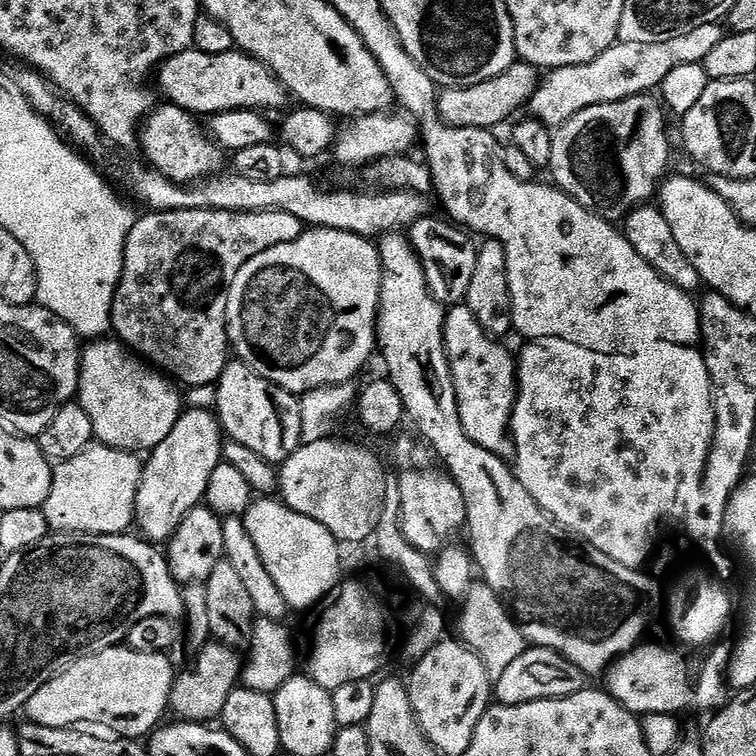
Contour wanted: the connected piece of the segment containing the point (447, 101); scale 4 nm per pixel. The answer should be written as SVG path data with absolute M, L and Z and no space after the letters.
M523 62L511 64L498 78L478 82L465 88L446 88L439 94L438 115L445 124L453 128L483 128L496 130L503 120L508 120L520 107L527 105L536 92L538 83L537 69Z

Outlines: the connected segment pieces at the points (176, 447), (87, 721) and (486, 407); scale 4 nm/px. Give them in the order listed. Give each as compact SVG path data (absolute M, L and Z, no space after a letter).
M192 408L181 411L170 434L152 449L143 465L136 492L135 527L143 539L167 545L190 510L201 507L208 494L210 474L222 463L222 429L215 411Z
M117 646L102 650L93 656L87 655L80 660L73 660L50 683L42 686L42 690L38 690L34 698L30 698L26 705L27 719L42 726L99 726L101 729L111 730L120 738L147 737L155 732L165 719L163 716L168 712L172 684L176 681L177 673L172 672L172 664L167 658L163 652L139 653L138 650L127 646Z
M452 306L444 318L444 349L454 378L458 414L468 437L478 446L497 454L510 448L510 425L516 405L516 361L501 341L488 335L466 306Z

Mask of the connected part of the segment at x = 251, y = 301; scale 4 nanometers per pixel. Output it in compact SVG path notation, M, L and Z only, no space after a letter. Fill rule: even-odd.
M309 227L298 238L287 240L273 248L262 250L238 274L228 286L228 301L226 302L226 326L228 327L228 342L235 359L242 361L254 374L266 378L272 384L284 388L293 394L303 394L315 388L329 388L335 384L346 384L355 381L356 375L363 370L377 351L376 314L380 310L380 250L371 239L359 236L353 232L339 232L333 228Z

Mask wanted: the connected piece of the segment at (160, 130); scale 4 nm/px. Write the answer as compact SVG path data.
M161 103L143 117L142 148L143 144L144 156L148 159L145 161L176 184L195 184L198 180L223 173L226 168L224 149L205 131L193 113L182 110L176 104Z

